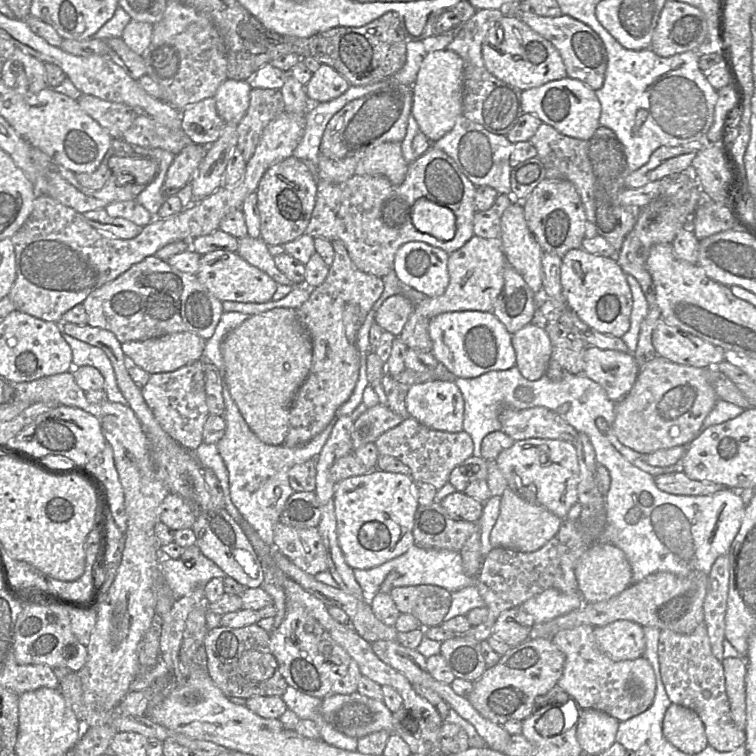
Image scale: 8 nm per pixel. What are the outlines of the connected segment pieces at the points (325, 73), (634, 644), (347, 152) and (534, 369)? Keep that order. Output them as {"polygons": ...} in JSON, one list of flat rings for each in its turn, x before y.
{"polygons":[[[321,64,304,87,311,103,323,103,341,96,350,86,335,69]],[[629,620,594,628,594,637,600,650,615,661,635,660,645,651,643,627]],[[394,78,381,81,380,88,350,101,330,119,321,139,320,154,333,160,364,158,382,143,401,143,406,135,412,102,413,86,398,83]],[[529,323,512,334,515,366,528,380,541,378,551,360,551,343,544,326]]]}

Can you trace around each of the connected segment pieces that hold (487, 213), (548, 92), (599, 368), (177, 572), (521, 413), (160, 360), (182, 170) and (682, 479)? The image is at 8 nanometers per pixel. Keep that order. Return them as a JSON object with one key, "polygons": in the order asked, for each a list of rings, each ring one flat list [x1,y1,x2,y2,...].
{"polygons":[[[499,194,489,209,476,212,473,216,474,235,498,241,501,235,501,217,514,201,510,194]],[[565,77,523,90,520,100,523,113,535,115,543,123,569,137,588,140,600,126,601,105,595,91,577,79]],[[587,346,582,374,600,384,613,402,624,398,632,389,639,367,632,353,603,350]],[[160,547,158,549,158,562,161,562,161,572,175,600,188,596,196,587,204,587,213,578,224,578,226,576,225,572,217,564,202,553,191,567,187,567,181,559,169,558]],[[542,406,527,409,504,408,499,419,501,431,515,441,525,438,552,438,573,442,579,433,561,415]],[[178,332,121,344,125,356,148,372,171,372,203,358,205,340,192,332]],[[191,143,175,155,167,170,163,184,163,194,165,196,176,195,184,185,190,183,207,153,207,147]],[[681,469,655,476,655,483,660,490,675,495,711,495,726,488,714,482,690,479]]]}

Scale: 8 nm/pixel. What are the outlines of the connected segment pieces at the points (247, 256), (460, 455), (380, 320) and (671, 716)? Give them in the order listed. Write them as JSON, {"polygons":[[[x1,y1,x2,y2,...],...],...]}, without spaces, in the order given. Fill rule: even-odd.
{"polygons":[[[245,236,238,239,236,253,248,264,258,268,271,277,278,285,295,285,276,267,268,245,261,238]],[[413,417,382,433,375,441,379,454,399,459,411,470,413,481,431,484,436,489,449,480,451,471,467,458,473,456,474,444,471,436,464,430,460,432,439,431,429,428]],[[393,295,387,298,376,310,374,322,384,331,399,336,406,321,412,313,414,303,404,295]],[[671,704,665,712,662,733,674,747,685,754,697,754,708,746,705,727,693,710]]]}

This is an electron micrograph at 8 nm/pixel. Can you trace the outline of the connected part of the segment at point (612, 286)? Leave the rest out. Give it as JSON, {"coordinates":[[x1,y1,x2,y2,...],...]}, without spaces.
{"coordinates":[[582,248,570,249,561,259,560,280,567,306,589,327,621,338,630,327,633,299,618,262,612,257,594,255]]}

